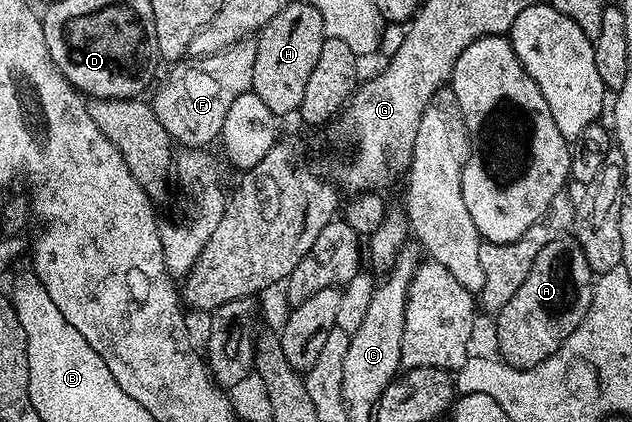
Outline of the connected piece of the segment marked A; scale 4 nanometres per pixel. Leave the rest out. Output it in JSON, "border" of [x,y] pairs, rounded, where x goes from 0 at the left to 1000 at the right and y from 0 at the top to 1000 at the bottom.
{"border":[[[913,559],[873,566],[873,576],[848,604],[848,623],[842,623],[842,642],[835,642],[829,671],[823,671],[823,690],[816,690],[785,746],[786,834],[793,853],[815,874],[840,874],[873,844],[892,803],[918,775],[934,725],[941,664],[943,652],[930,633],[930,614],[924,614]]]}

